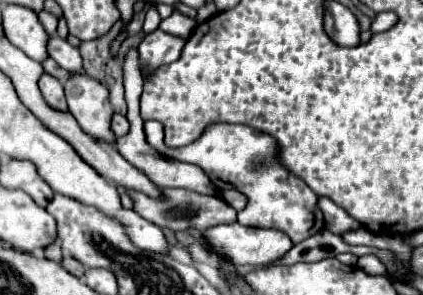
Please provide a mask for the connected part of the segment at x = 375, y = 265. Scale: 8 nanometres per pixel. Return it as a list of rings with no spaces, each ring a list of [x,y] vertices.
[[[375,255],[359,257],[357,267],[359,267],[359,269],[363,269],[365,273],[369,273],[369,275],[387,275],[387,273],[385,273],[385,267],[381,265],[381,261],[379,261]]]

